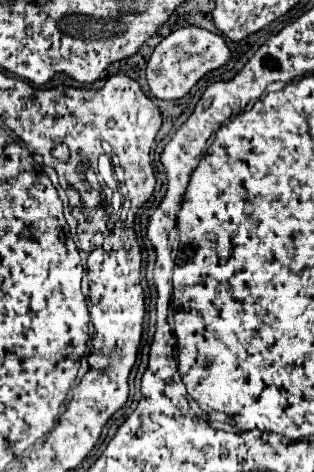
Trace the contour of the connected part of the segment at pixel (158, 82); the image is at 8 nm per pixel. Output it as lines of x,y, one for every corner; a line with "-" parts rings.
185,26
171,32
153,52
147,64
147,82
151,94
161,100
177,100
183,98
203,76
225,66
231,60
231,50
227,40
219,34
213,34
205,28

